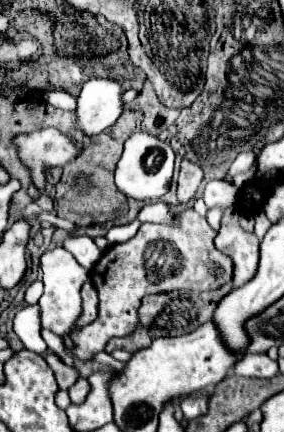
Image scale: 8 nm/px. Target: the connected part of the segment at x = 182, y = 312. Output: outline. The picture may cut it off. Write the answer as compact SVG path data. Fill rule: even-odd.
M225 283L219 289L213 291L173 291L173 293L159 293L159 295L147 295L139 307L139 327L133 335L121 337L121 339L111 339L105 347L107 353L113 349L125 349L129 353L135 353L139 349L145 349L151 345L153 339L157 337L169 337L169 335L185 335L189 331L195 331L203 323L207 323L221 301L229 291L233 289L233 283Z

